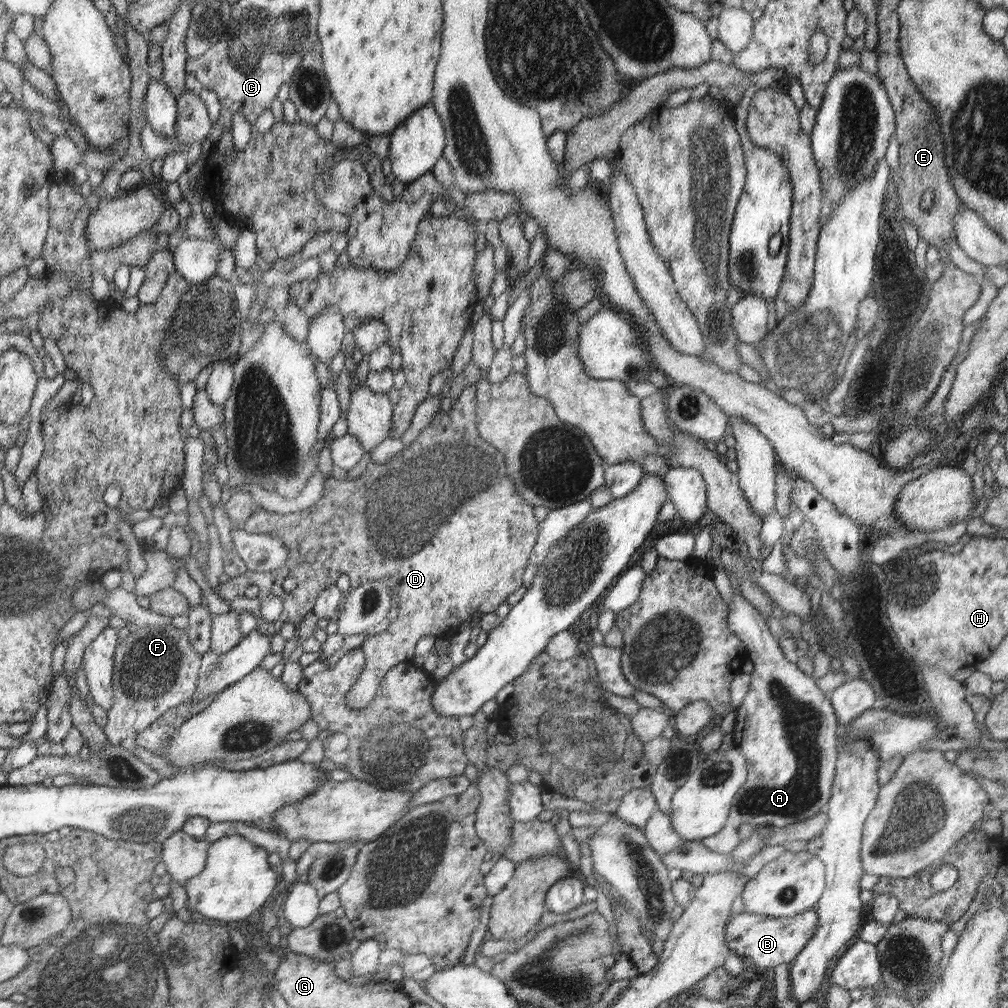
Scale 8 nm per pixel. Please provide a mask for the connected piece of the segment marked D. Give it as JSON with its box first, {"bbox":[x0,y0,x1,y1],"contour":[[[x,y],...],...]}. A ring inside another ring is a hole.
{"bbox":[214,383,539,708],"contour":[[[470,383],[455,400],[450,412],[436,413],[429,426],[395,460],[384,465],[371,462],[366,471],[355,479],[326,478],[322,498],[310,507],[284,514],[268,510],[253,512],[243,529],[250,534],[268,534],[281,538],[288,549],[286,562],[271,572],[248,570],[238,577],[232,577],[227,583],[220,583],[214,589],[230,606],[230,612],[250,612],[257,617],[256,630],[272,636],[278,634],[286,623],[298,625],[313,610],[321,590],[336,584],[336,579],[342,574],[348,574],[352,586],[366,581],[380,581],[389,586],[392,595],[398,598],[398,617],[386,631],[368,635],[360,646],[365,651],[365,671],[358,678],[357,685],[349,691],[350,708],[369,706],[393,666],[421,660],[418,656],[418,642],[422,642],[422,638],[446,638],[446,634],[454,638],[460,625],[472,614],[480,616],[495,612],[512,592],[522,586],[524,568],[537,541],[539,520],[534,503],[530,503],[517,490],[517,484],[510,478],[505,454],[482,438],[481,430],[478,430],[477,410],[477,386]],[[288,576],[294,576],[297,580],[296,588],[291,592],[282,588],[282,582]],[[248,586],[258,586],[256,598],[250,599],[244,595],[244,588]],[[269,594],[281,598],[283,604],[280,616],[272,622],[261,616],[261,599]]]}

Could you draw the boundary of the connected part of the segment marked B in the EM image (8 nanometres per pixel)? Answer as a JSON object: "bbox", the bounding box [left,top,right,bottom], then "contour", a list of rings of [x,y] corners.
{"bbox":[728,909,819,970],"contour":[[[816,909],[788,918],[735,912],[734,918],[731,918],[728,924],[728,944],[734,955],[746,956],[758,970],[774,968],[782,963],[790,964],[794,961],[817,932],[819,924]]]}

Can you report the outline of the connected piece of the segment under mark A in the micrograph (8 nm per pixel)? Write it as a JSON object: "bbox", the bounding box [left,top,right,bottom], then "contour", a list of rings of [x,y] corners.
{"bbox":[701,590,840,854],"contour":[[[734,590],[729,604],[729,626],[738,638],[741,638],[749,647],[750,660],[754,670],[751,673],[748,694],[742,705],[736,709],[736,722],[732,730],[733,744],[745,755],[748,764],[749,776],[740,792],[736,794],[732,812],[725,823],[725,829],[713,837],[701,840],[701,843],[710,851],[718,854],[729,854],[737,845],[738,831],[742,824],[766,826],[768,828],[786,827],[796,822],[806,821],[825,809],[832,796],[833,784],[837,774],[837,762],[840,760],[838,750],[838,727],[832,700],[817,686],[814,678],[804,674],[796,663],[786,660],[782,654],[776,636],[768,630],[764,616],[740,592]]]}

